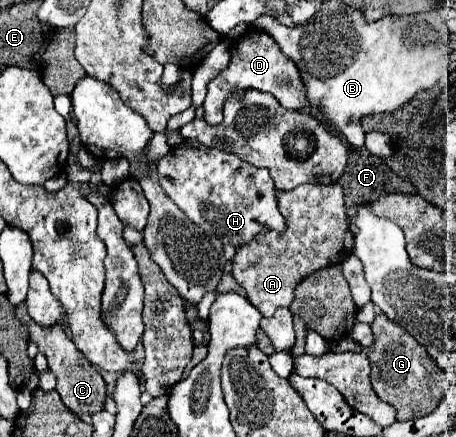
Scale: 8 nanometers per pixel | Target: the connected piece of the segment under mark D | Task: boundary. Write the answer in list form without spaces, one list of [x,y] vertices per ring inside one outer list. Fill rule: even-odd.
[[[248,30],[248,34],[244,34],[240,40],[230,44],[232,50],[232,62],[230,66],[220,72],[210,84],[208,84],[208,94],[206,100],[202,104],[204,108],[204,120],[212,126],[222,122],[222,108],[224,108],[224,98],[228,94],[232,94],[236,88],[258,88],[264,92],[270,92],[284,108],[292,108],[292,110],[302,110],[308,108],[306,102],[306,90],[300,84],[300,74],[298,68],[292,60],[288,60],[280,48],[276,46],[276,42],[258,30]]]

